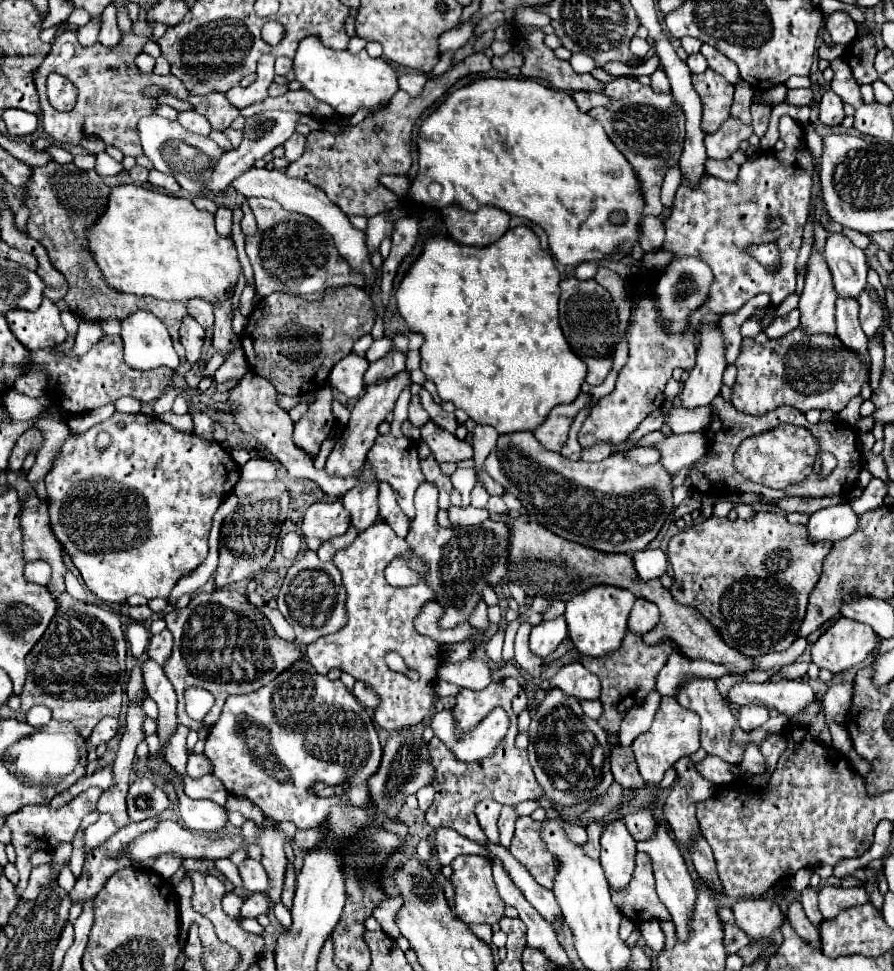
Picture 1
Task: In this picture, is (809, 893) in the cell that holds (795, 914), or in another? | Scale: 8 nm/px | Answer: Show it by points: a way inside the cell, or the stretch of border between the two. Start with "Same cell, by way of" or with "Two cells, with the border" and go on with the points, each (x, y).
Two cells, with the border (801, 901), (802, 908), (804, 909), (804, 912), (806, 913), (808, 920), (810, 920), (810, 922), (812, 922), (814, 926), (819, 927)

